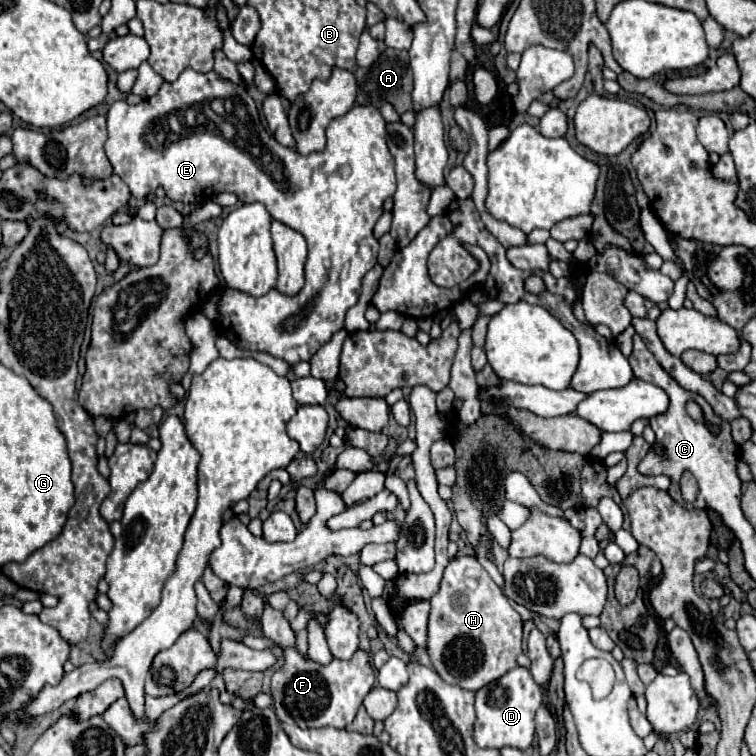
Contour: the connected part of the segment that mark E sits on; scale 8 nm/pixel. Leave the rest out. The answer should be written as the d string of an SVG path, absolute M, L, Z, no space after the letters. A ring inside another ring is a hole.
M184 69L180 73L180 77L172 83L162 83L160 91L150 97L150 99L144 99L142 103L138 105L128 105L126 101L116 101L110 111L108 111L108 141L104 145L104 151L106 151L106 157L108 161L112 163L112 169L114 173L130 187L130 193L132 197L136 197L138 201L144 201L148 197L154 195L154 191L158 187L164 187L166 191L166 197L172 199L172 201L180 201L180 203L204 203L208 201L208 195L216 195L216 193L222 193L222 191L230 191L234 193L240 203L256 203L260 201L262 205L266 205L268 213L286 223L288 227L294 227L298 233L304 235L304 239L308 241L308 261L306 261L306 283L304 287L300 289L298 295L294 297L288 297L284 293L280 293L278 289L272 289L270 293L266 293L264 297L250 297L242 291L236 291L236 289L226 289L222 299L218 301L218 321L216 321L216 327L220 331L220 335L224 335L226 339L230 339L238 349L244 349L244 351L262 351L262 353L268 353L272 357L280 357L284 359L290 367L294 367L296 363L300 361L310 361L312 355L338 331L344 327L344 315L346 311L358 301L360 297L360 291L362 291L362 279L364 275L376 265L376 255L378 255L378 241L374 239L372 235L372 229L376 225L376 221L380 219L382 215L382 203L386 197L390 197L394 191L396 191L396 177L394 177L394 157L390 155L388 147L386 147L386 121L382 119L380 111L374 107L374 105L354 105L346 115L342 117L336 117L330 121L328 125L328 143L326 143L326 149L324 151L318 151L318 153L310 153L310 155L300 155L298 151L294 149L288 149L288 147L282 147L260 123L260 117L258 117L258 109L256 109L256 103L254 99L248 95L248 91L242 87L242 85L234 85L226 79L218 79L218 75L214 71L208 71L208 73L198 73L194 69Z

